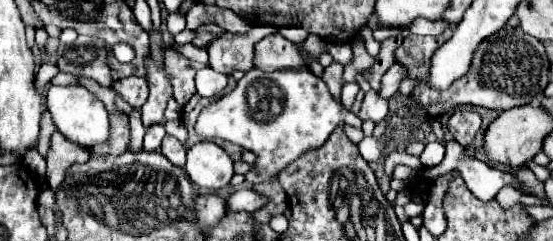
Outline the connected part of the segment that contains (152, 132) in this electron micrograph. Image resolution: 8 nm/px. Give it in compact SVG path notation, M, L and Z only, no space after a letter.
M162 124L150 126L146 130L146 136L144 136L144 150L146 152L160 152L160 142L164 136L166 136L166 130Z

